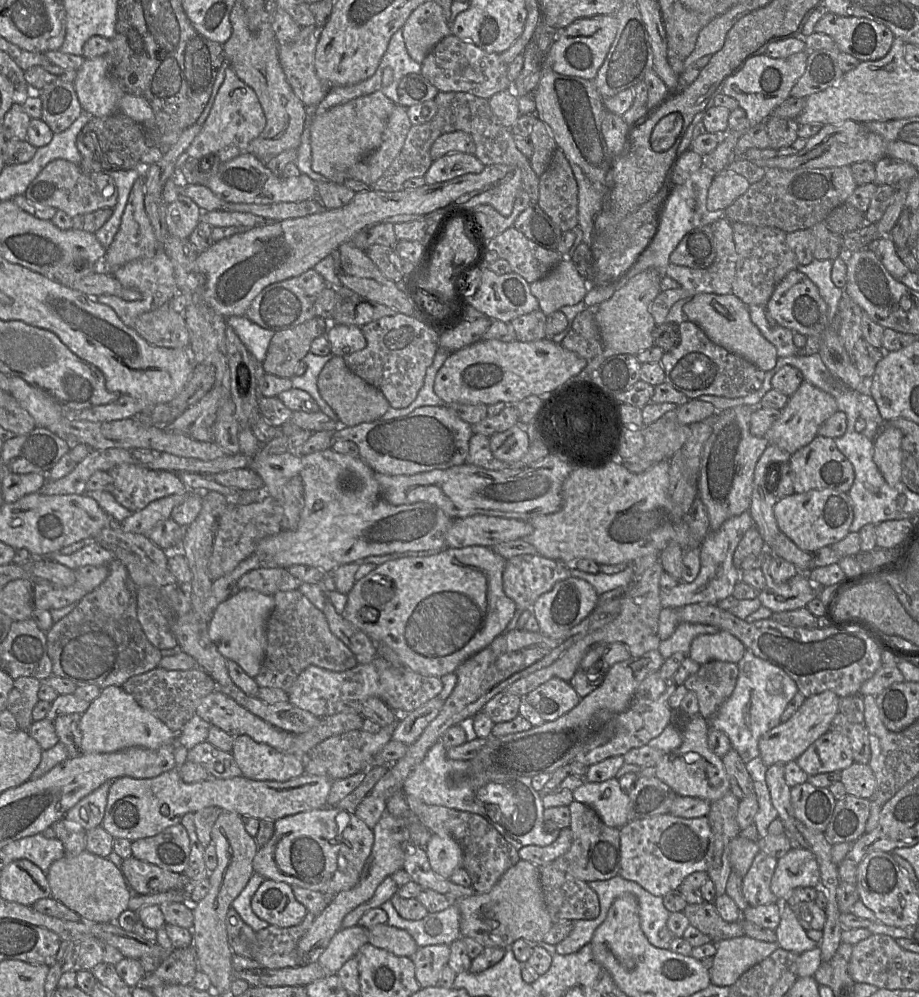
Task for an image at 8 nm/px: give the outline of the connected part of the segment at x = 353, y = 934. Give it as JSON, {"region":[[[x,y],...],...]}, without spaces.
{"region":[[[357,925],[341,928],[319,956],[318,963],[327,974],[337,974],[341,967],[356,956],[359,949],[368,941],[368,929],[364,927]]]}

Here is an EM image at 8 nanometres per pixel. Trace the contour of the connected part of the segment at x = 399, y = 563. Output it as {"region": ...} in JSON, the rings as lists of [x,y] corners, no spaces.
{"region":[[[486,546],[447,547],[436,554],[428,556],[399,556],[376,566],[366,576],[355,581],[352,589],[346,594],[347,603],[342,615],[357,629],[366,634],[375,644],[382,643],[392,648],[404,667],[425,676],[441,678],[446,674],[455,673],[461,663],[484,649],[497,636],[505,632],[507,625],[514,617],[517,606],[503,590],[503,571],[506,561],[504,557]]]}

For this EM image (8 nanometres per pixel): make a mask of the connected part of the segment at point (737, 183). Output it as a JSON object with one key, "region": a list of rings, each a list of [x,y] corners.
{"region":[[[725,169],[717,173],[708,190],[708,210],[725,210],[749,187],[749,181],[732,170]]]}

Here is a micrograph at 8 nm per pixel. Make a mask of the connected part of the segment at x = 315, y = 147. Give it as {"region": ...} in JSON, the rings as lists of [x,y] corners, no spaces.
{"region":[[[376,91],[335,106],[322,114],[313,114],[312,111],[309,129],[313,171],[335,183],[344,183],[347,169],[380,147],[395,105],[382,92]]]}

